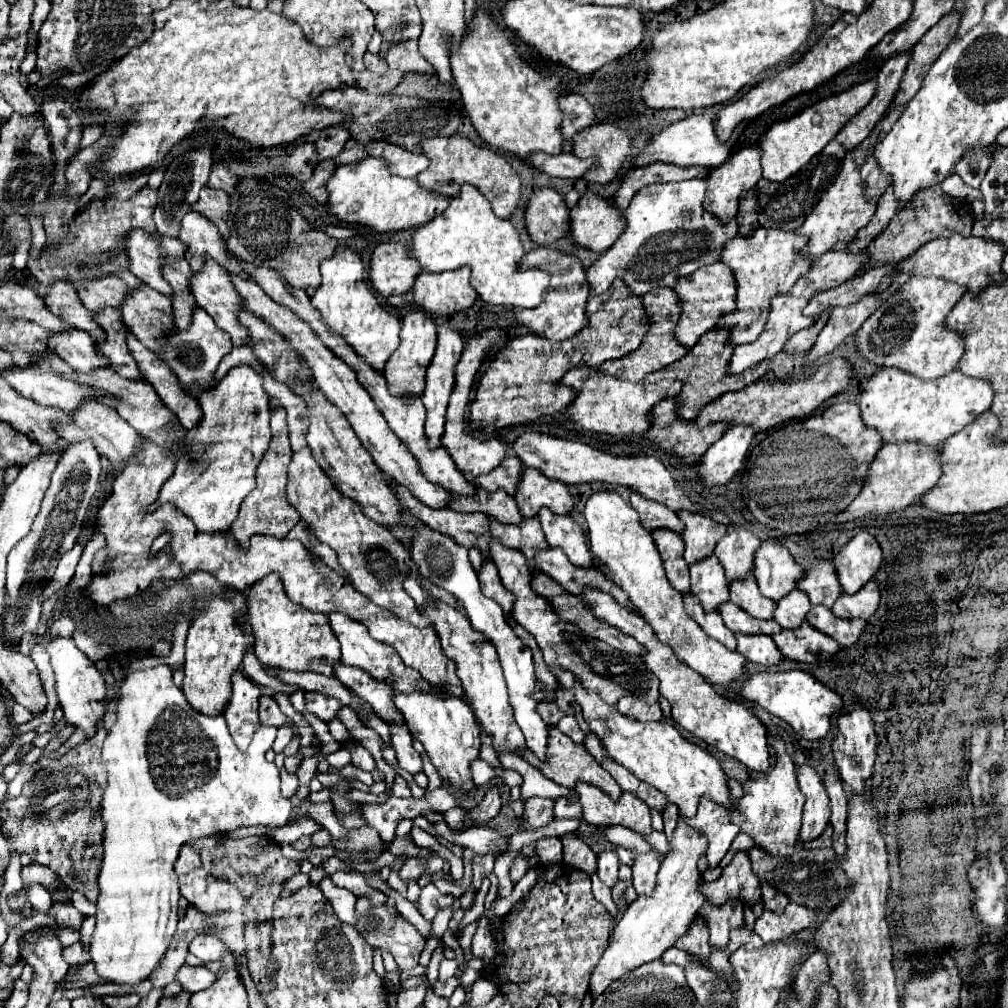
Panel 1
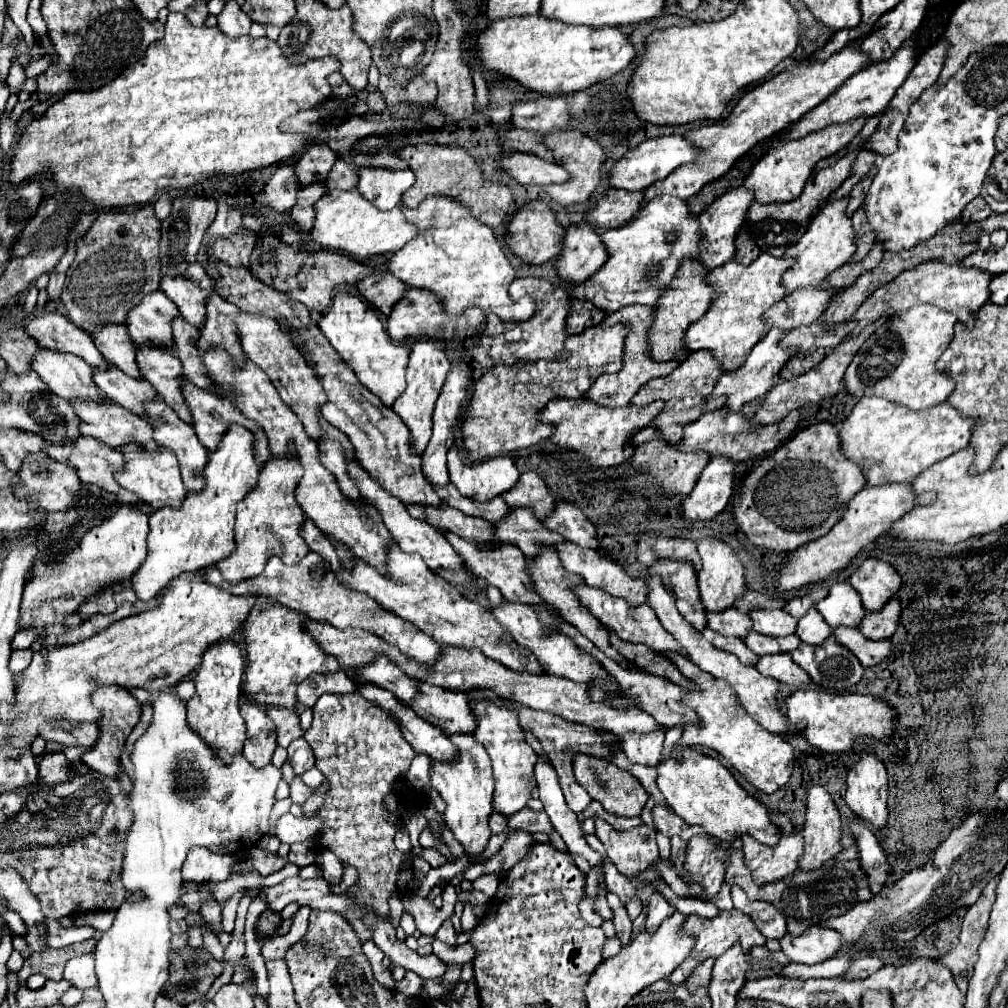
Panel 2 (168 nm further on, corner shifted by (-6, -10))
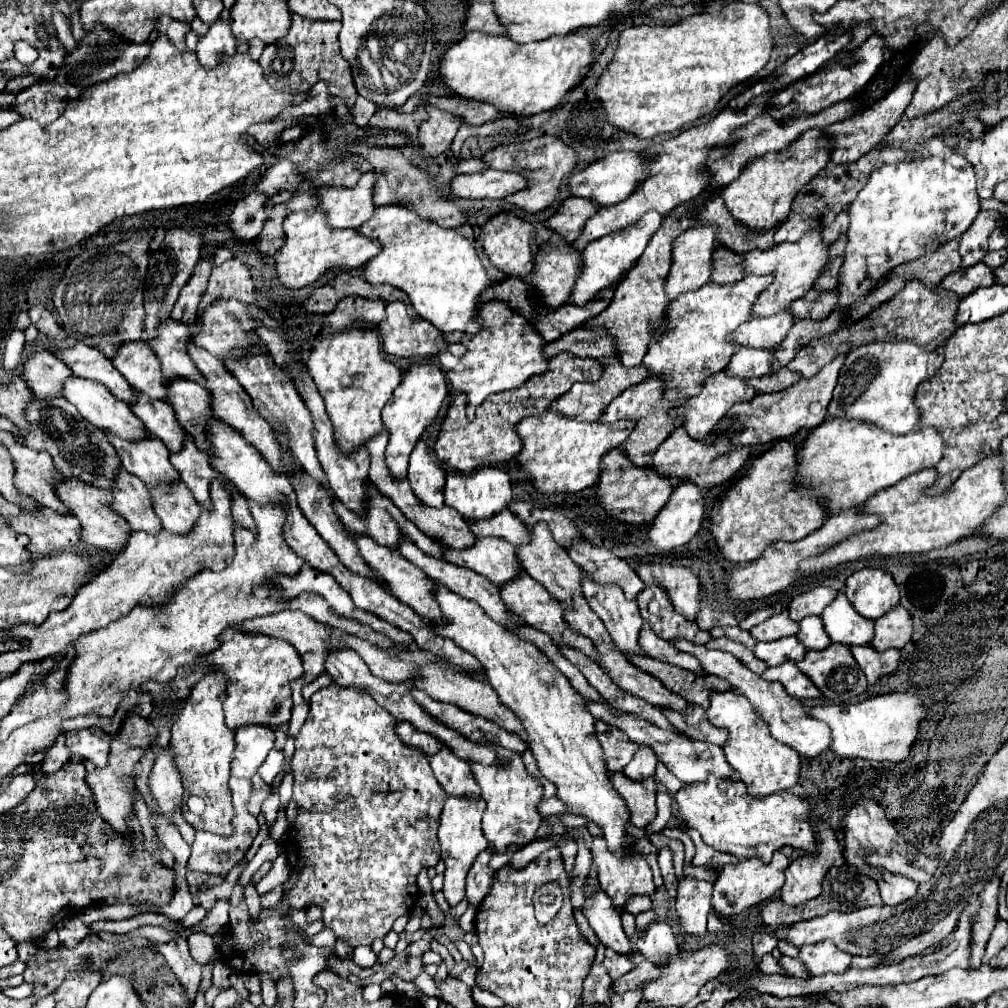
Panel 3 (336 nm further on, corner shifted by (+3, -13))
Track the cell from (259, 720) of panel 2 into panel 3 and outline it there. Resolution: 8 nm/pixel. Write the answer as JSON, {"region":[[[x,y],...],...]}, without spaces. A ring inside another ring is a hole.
{"region":[[[262,726],[238,728],[236,750],[232,760],[232,776],[252,778],[272,748],[274,748],[272,728]]]}

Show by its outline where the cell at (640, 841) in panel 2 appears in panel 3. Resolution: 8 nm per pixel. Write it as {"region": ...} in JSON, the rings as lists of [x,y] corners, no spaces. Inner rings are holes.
{"region":[[[596,836],[592,842],[592,860],[598,868],[602,890],[612,898],[616,908],[622,908],[632,894],[652,894],[652,870],[642,852],[628,852],[616,856],[606,848],[606,840]]]}

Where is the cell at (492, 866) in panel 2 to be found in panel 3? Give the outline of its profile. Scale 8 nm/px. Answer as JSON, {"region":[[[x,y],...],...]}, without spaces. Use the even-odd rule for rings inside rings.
{"region":[[[490,846],[486,848],[486,852],[482,852],[482,856],[478,856],[478,860],[474,862],[474,866],[468,872],[466,878],[466,898],[470,900],[472,906],[478,906],[482,902],[482,898],[490,892],[492,884],[494,884],[494,870],[488,866],[490,858],[494,852],[490,852]]]}

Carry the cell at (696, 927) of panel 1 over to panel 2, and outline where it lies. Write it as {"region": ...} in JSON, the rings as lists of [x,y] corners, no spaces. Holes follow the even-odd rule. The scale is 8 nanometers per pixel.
{"region":[[[709,959],[709,961],[701,963],[701,965],[695,969],[695,975],[693,975],[693,977],[691,977],[691,981],[687,983],[687,987],[689,987],[689,991],[691,991],[691,993],[693,993],[697,987],[703,987],[703,989],[707,989],[707,987],[709,987],[713,965],[715,965],[715,959]]]}

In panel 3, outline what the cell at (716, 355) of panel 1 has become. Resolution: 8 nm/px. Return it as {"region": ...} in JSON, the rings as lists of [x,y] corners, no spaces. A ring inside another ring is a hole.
{"region":[[[650,376],[648,380],[624,390],[616,400],[610,402],[610,406],[604,410],[604,414],[600,416],[600,422],[616,422],[616,420],[636,420],[636,428],[634,432],[628,436],[628,440],[624,442],[624,450],[628,452],[630,460],[638,466],[650,466],[650,460],[654,456],[654,452],[658,450],[658,446],[672,434],[674,426],[674,418],[670,416],[670,410],[674,408],[676,402],[670,402],[664,398],[664,384],[660,380],[660,376]]]}

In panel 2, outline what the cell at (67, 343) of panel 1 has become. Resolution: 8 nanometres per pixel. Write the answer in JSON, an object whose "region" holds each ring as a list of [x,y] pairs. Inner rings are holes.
{"region":[[[109,367],[107,371],[95,371],[97,387],[117,405],[123,405],[139,417],[147,417],[145,403],[155,401],[159,395],[145,379],[131,379],[121,369]]]}

